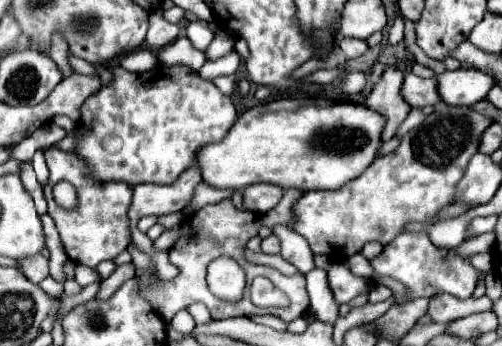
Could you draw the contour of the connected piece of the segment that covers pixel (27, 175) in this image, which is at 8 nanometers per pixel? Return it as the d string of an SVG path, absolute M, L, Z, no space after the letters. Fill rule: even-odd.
M30 162L24 164L24 168L22 168L22 172L20 172L20 178L22 178L22 184L24 184L26 192L32 196L38 214L40 214L40 216L46 214L46 200L44 200L44 194L42 194L42 186L38 184L38 180L36 180L36 176L34 176L34 170L32 170L32 164L30 164Z

